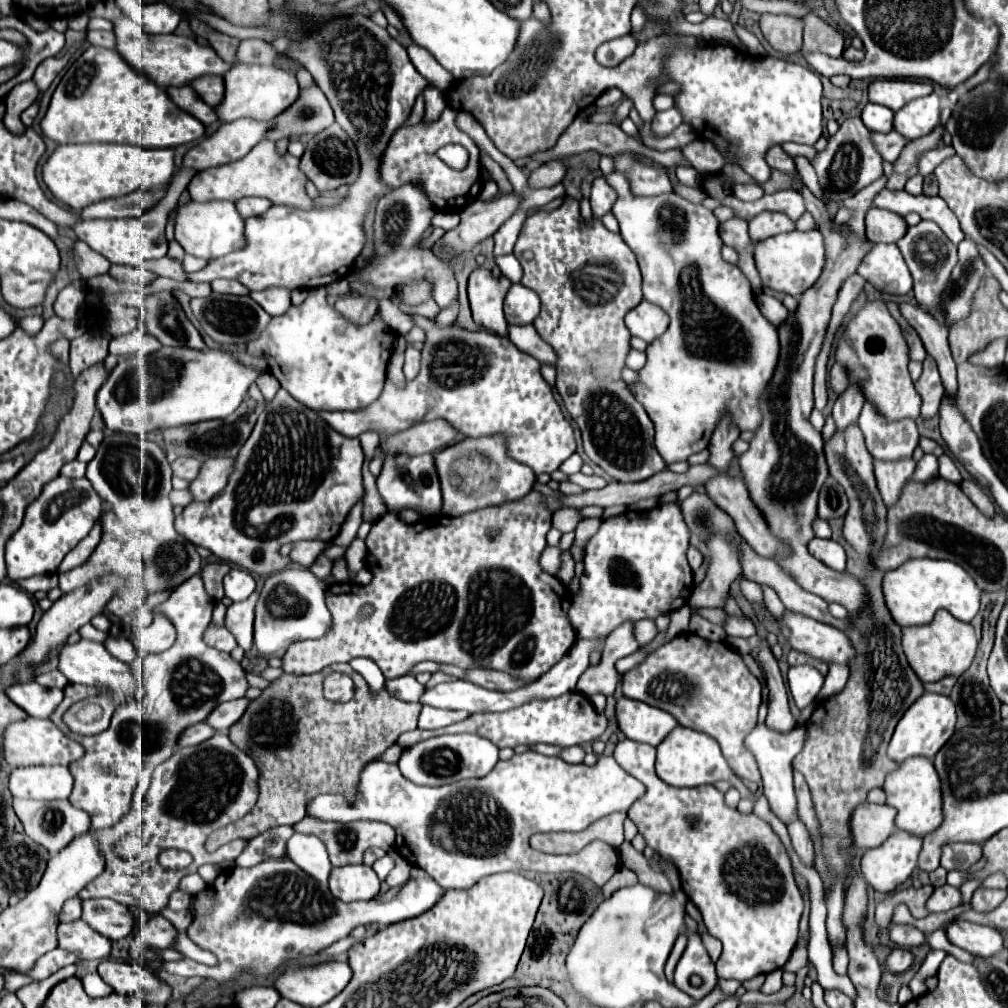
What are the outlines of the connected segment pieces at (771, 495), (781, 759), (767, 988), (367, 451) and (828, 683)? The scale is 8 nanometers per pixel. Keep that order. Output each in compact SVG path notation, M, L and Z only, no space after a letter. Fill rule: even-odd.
M802 185L800 195L804 197L806 211L810 211L814 219L822 225L820 231L826 241L826 267L816 285L800 295L798 309L790 313L782 325L778 325L780 359L768 387L760 395L758 407L762 411L762 423L754 431L750 449L738 457L738 465L750 491L750 499L762 511L772 535L780 539L784 545L788 545L792 551L788 557L776 557L776 565L784 569L804 591L820 595L828 603L840 603L848 609L848 613L854 613L860 611L860 607L864 607L864 587L856 583L856 577L850 577L848 573L836 573L824 567L818 559L814 559L808 553L808 541L816 537L812 529L814 519L818 515L816 499L820 487L828 477L822 435L810 425L808 417L814 407L812 385L816 357L820 355L824 345L826 329L832 317L832 307L838 299L838 291L844 279L856 273L870 245L850 235L846 231L846 225L842 225L842 229L834 227L824 203L816 195L812 195L808 187Z
M758 723L752 731L752 735L746 735L744 745L756 757L758 769L762 773L764 795L770 803L772 813L776 813L784 823L796 819L796 795L794 795L794 787L792 787L792 765L790 763L804 747L804 727L798 727L798 731L790 731L788 735L780 735L778 731L768 729L766 723Z
M776 969L776 971L772 971L772 973L766 975L766 983L762 985L760 991L764 991L764 993L776 993L780 987L782 987L782 971Z
M366 431L360 435L360 443L362 443L362 449L364 449L364 455L366 455L366 461L372 459L374 451L378 449L380 445L380 435L376 431Z
M842 663L830 665L828 675L826 675L826 681L824 681L822 689L820 689L818 701L824 701L824 699L836 695L836 693L846 685L846 681L848 681L848 667L842 665Z

